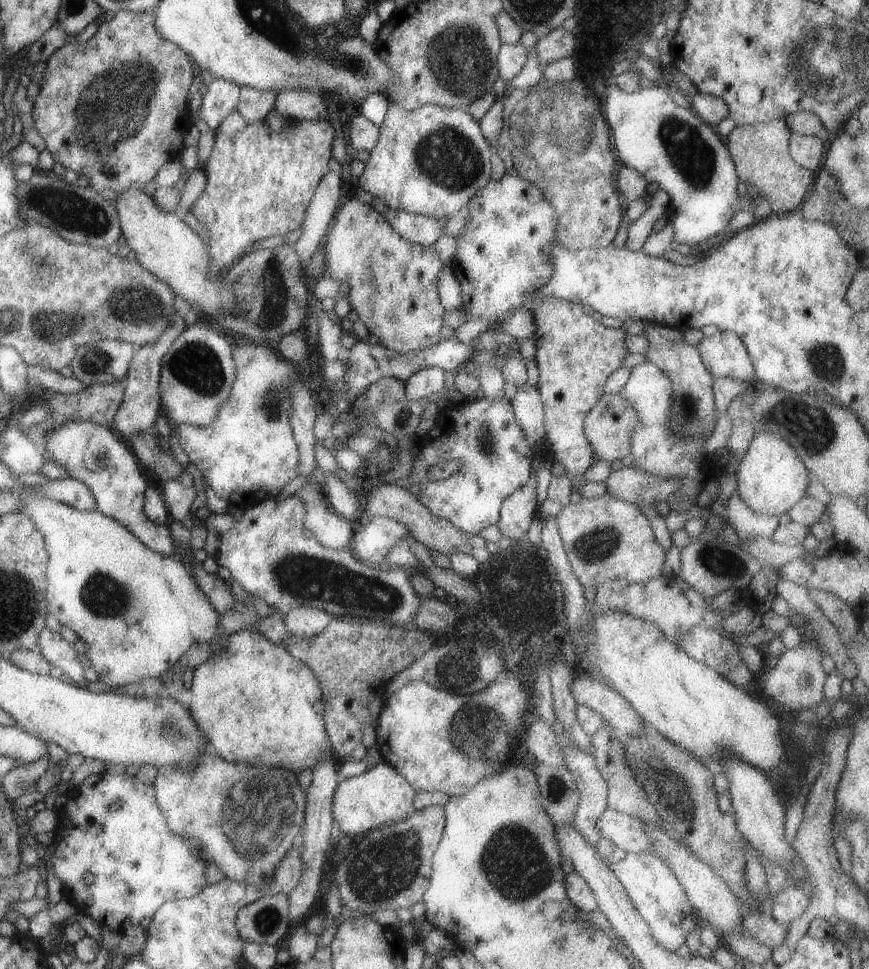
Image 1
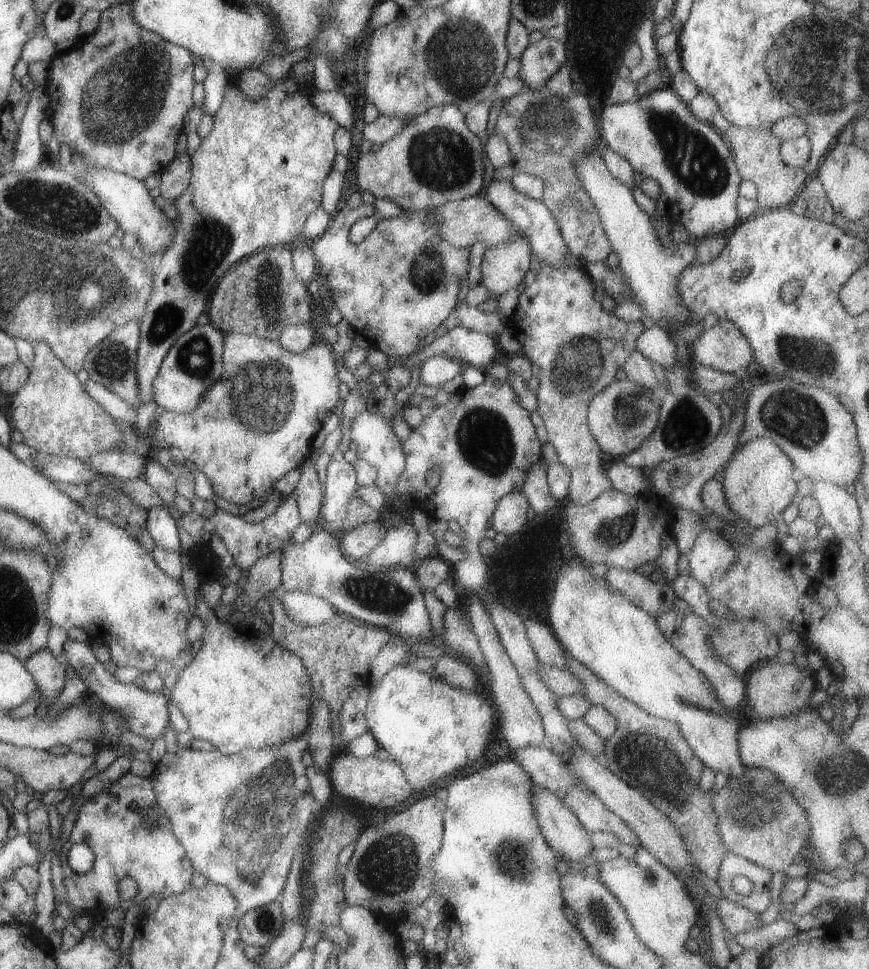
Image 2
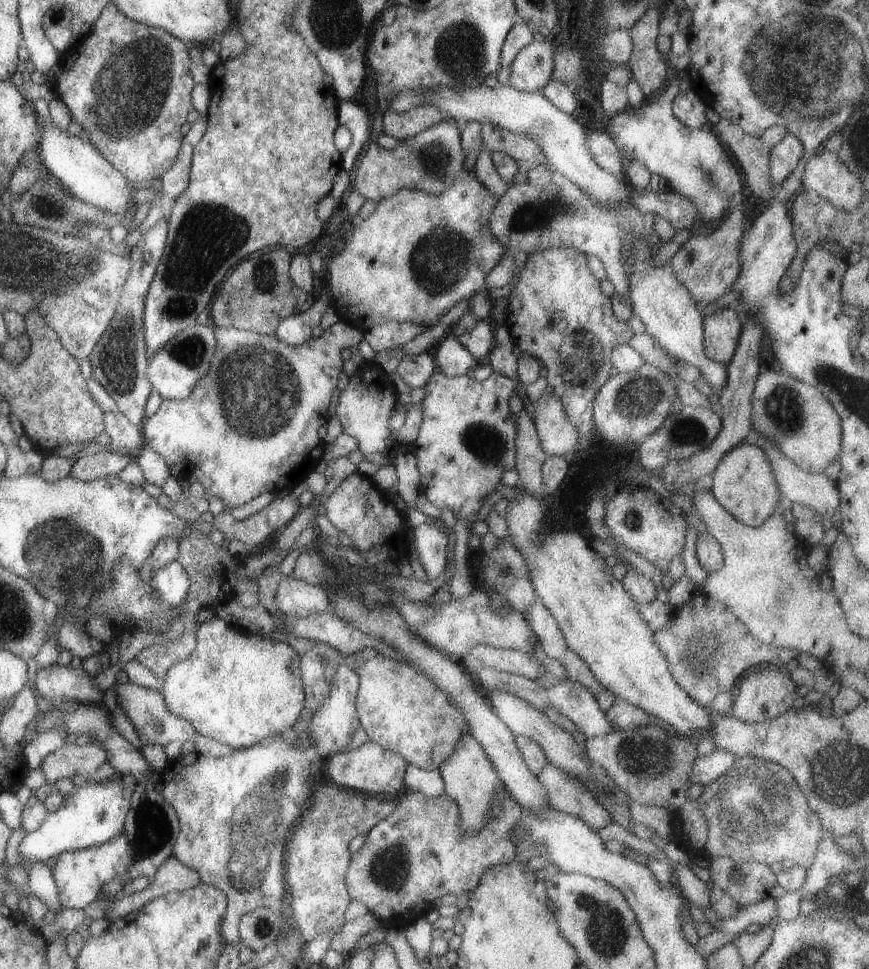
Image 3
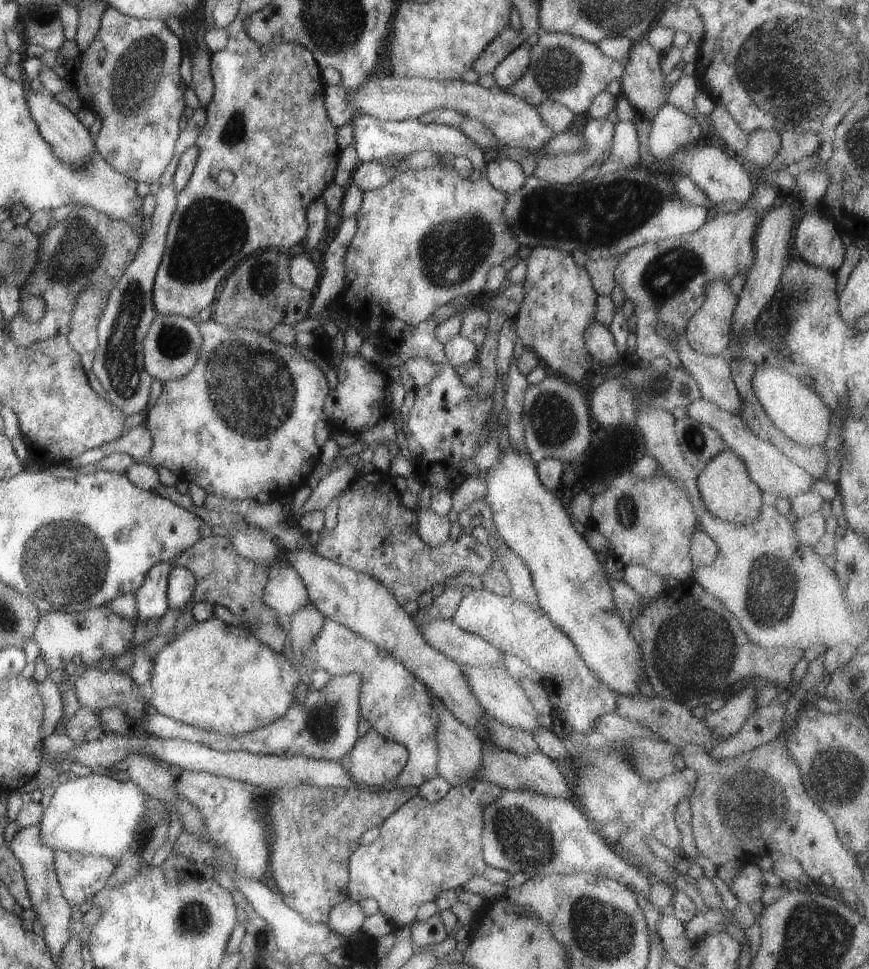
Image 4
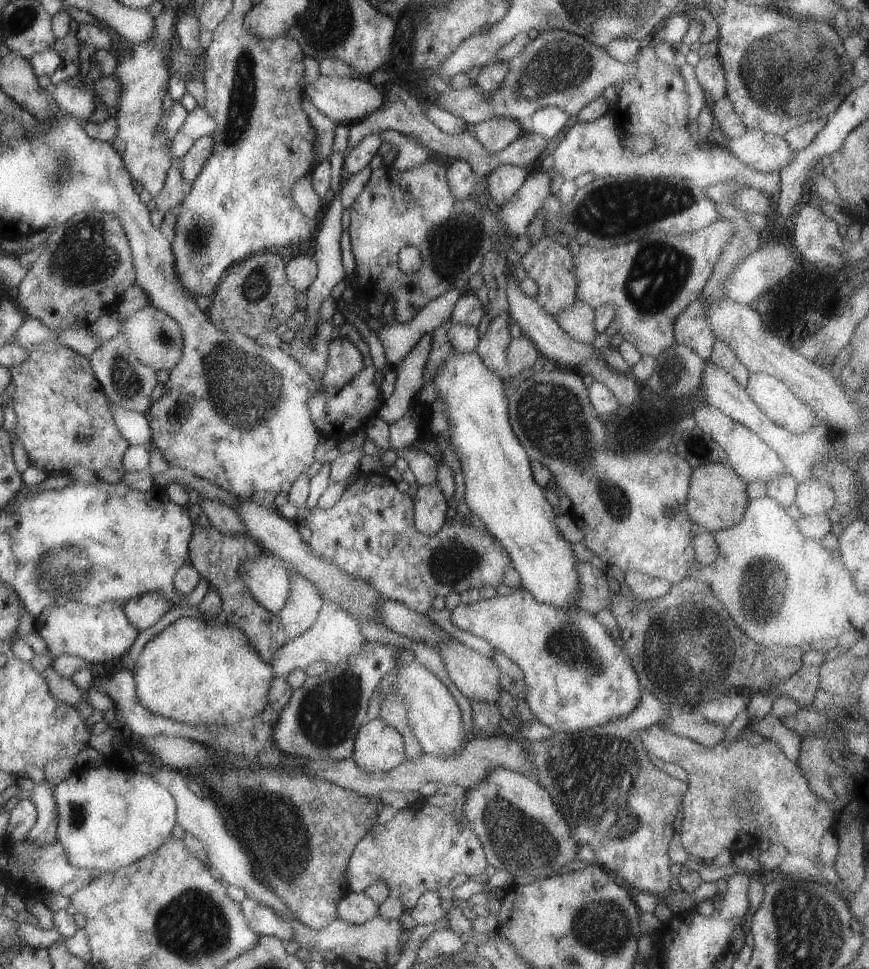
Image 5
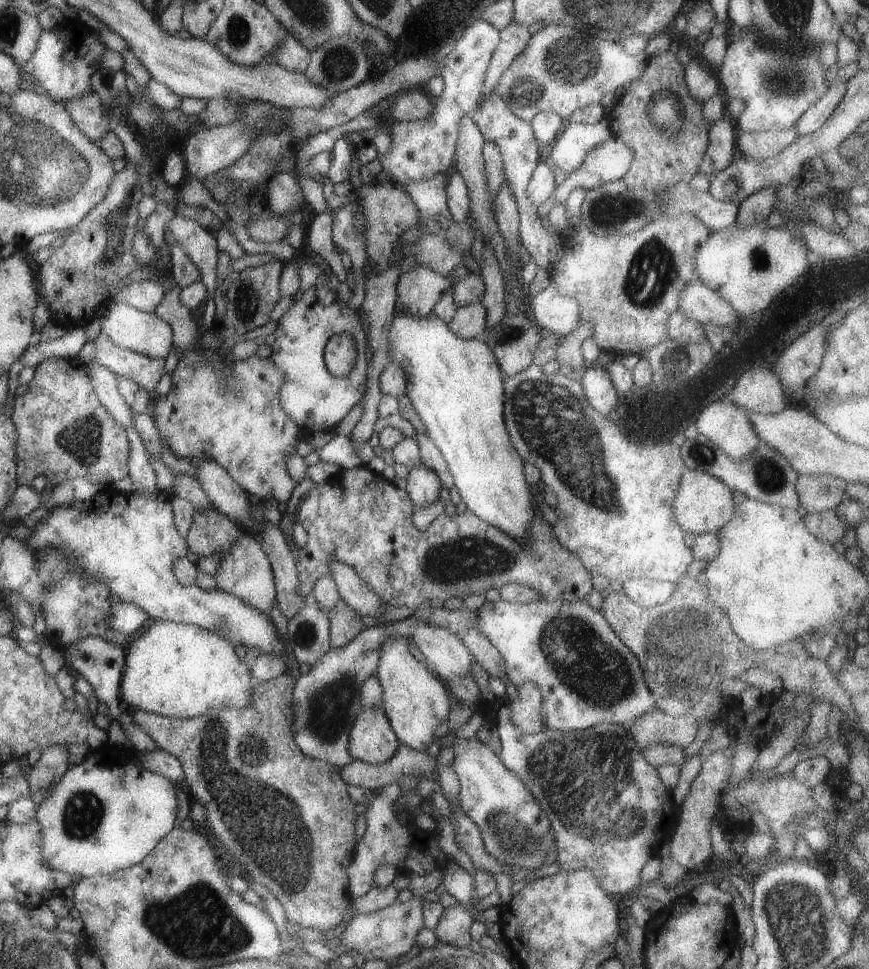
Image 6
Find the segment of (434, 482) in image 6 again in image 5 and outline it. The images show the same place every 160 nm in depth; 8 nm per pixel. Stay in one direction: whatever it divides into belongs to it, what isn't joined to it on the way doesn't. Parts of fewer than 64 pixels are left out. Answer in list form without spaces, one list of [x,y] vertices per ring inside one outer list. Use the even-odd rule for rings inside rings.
[[[423,485],[417,487],[412,499],[412,518],[417,532],[435,534],[445,522],[446,502],[438,487]]]

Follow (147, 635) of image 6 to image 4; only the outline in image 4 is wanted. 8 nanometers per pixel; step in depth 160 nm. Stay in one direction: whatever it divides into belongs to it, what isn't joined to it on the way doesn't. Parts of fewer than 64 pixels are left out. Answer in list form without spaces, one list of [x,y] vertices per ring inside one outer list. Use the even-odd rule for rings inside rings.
[[[212,617],[202,622],[192,620],[171,642],[163,645],[152,660],[147,706],[167,718],[181,721],[222,735],[242,735],[272,723],[294,703],[299,675],[281,652],[260,643],[255,635],[239,624],[224,623]]]

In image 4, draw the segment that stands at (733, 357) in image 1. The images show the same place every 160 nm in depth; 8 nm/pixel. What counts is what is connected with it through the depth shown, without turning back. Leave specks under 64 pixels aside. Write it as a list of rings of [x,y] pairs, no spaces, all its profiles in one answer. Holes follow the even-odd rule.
[[[712,280],[706,285],[703,304],[695,311],[695,314],[686,322],[683,334],[686,336],[690,347],[704,355],[721,356],[731,339],[730,327],[732,324],[733,309],[736,305],[736,296],[728,287],[729,281]]]

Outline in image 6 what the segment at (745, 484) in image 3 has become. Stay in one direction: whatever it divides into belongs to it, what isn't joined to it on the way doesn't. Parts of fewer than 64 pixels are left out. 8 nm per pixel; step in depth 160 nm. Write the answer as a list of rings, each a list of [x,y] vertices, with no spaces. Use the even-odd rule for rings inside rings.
[[[688,469],[681,475],[678,491],[672,500],[672,515],[685,533],[717,533],[733,516],[735,504],[731,494],[733,491],[722,480],[700,470]]]

